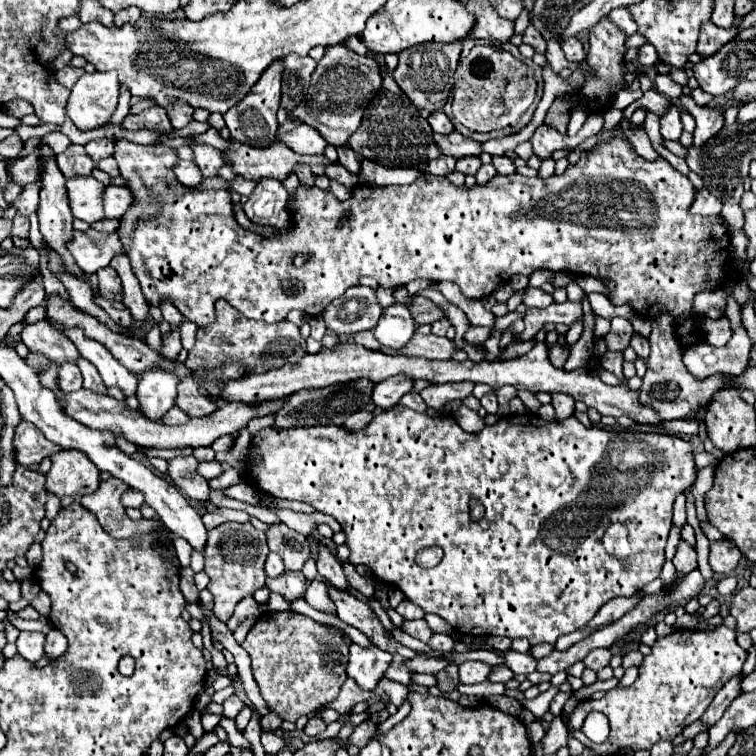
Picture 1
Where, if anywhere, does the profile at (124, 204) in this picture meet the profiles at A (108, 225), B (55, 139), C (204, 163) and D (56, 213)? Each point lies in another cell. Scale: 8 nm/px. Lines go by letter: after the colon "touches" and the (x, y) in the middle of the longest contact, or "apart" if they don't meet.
A: touches (112, 217)
B: apart
C: apart
D: apart

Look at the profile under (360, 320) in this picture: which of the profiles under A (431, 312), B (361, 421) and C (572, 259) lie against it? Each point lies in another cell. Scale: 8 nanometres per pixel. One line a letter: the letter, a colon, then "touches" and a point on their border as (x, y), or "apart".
A: apart
B: apart
C: touches (338, 296)

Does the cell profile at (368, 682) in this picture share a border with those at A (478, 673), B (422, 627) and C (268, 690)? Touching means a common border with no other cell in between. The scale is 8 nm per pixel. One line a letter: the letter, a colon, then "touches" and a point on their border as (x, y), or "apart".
A: apart
B: apart
C: touches (347, 661)

